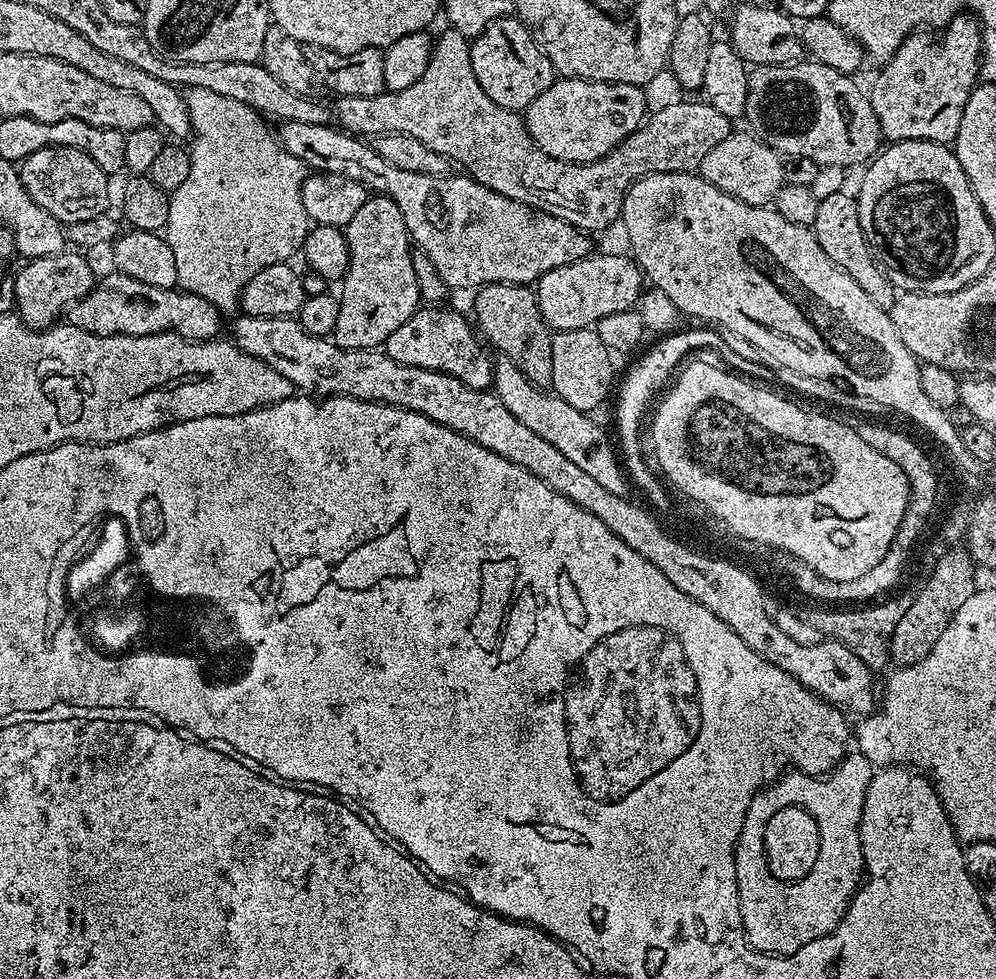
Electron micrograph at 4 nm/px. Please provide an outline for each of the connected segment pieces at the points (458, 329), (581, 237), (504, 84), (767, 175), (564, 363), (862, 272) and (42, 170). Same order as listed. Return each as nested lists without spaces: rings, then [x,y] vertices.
[[[448,306],[417,308],[409,320],[402,322],[402,326],[398,326],[394,334],[390,334],[390,338],[382,346],[383,351],[394,358],[394,362],[402,362],[402,366],[418,366],[426,370],[445,372],[471,388],[491,389],[494,360],[491,355],[488,357],[489,349],[474,331],[469,317],[467,320],[462,313],[451,312],[444,307]]]
[[[283,122],[279,128],[278,139],[281,146],[290,154],[294,154],[294,158],[301,160],[305,169],[350,178],[350,182],[358,182],[367,188],[369,193],[398,202],[398,210],[402,210],[402,218],[406,222],[411,243],[419,251],[427,254],[430,262],[434,262],[434,266],[438,266],[438,274],[442,282],[448,284],[449,289],[479,290],[486,284],[532,286],[542,274],[558,270],[558,266],[566,266],[570,262],[581,260],[583,256],[593,251],[592,244],[588,241],[591,240],[589,233],[583,232],[581,228],[576,228],[562,218],[554,218],[554,214],[546,214],[522,202],[514,202],[514,198],[506,198],[482,186],[467,174],[431,176],[400,170],[376,153],[367,139],[345,132],[329,123]]]
[[[515,15],[490,22],[482,34],[474,37],[470,44],[470,66],[474,70],[474,78],[478,78],[478,86],[482,86],[498,106],[512,112],[528,108],[530,102],[551,86],[554,79],[552,63],[534,42],[527,26]]]
[[[734,130],[725,140],[718,142],[718,146],[714,146],[706,158],[702,158],[698,174],[735,200],[762,208],[775,201],[778,190],[784,184],[784,165],[782,156],[752,132]]]
[[[579,328],[578,330],[556,332],[552,338],[552,357],[554,358],[554,374],[550,385],[551,391],[566,402],[570,402],[570,406],[574,410],[592,414],[607,396],[609,399],[614,388],[614,376],[612,380],[612,360],[614,360],[614,356],[606,346],[602,346],[602,338],[598,338],[595,330],[592,328]]]
[[[843,190],[818,200],[818,214],[814,214],[812,233],[818,238],[818,246],[822,246],[822,250],[826,252],[826,258],[830,258],[834,266],[850,274],[850,278],[854,278],[854,283],[869,296],[870,302],[875,302],[882,309],[891,309],[898,295],[897,289],[892,287],[887,274],[876,263],[871,250],[868,249],[868,243],[862,234],[862,222],[858,218],[856,196],[847,194],[848,192]]]
[[[43,148],[35,154],[30,154],[24,160],[19,161],[18,171],[20,174],[22,186],[26,188],[27,194],[33,199],[33,202],[64,226],[74,222],[87,222],[90,218],[98,218],[98,214],[108,212],[108,184],[110,177],[104,173],[102,166],[90,158],[82,150],[73,148]]]

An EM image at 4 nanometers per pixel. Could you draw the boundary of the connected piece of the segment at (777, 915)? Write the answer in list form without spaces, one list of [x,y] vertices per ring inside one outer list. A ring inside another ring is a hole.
[[[852,750],[831,772],[808,776],[805,772],[788,770],[753,796],[736,839],[732,861],[736,885],[740,887],[744,937],[757,952],[792,956],[802,950],[802,946],[830,935],[839,926],[865,875],[860,818],[864,809],[864,791],[873,775],[874,765],[859,750]],[[780,804],[804,804],[804,807],[812,808],[816,820],[820,820],[820,864],[816,864],[816,872],[812,872],[804,884],[796,884],[796,888],[772,884],[768,872],[764,872],[764,860],[760,860],[760,828],[764,826],[764,820],[768,820],[768,812],[780,808]]]

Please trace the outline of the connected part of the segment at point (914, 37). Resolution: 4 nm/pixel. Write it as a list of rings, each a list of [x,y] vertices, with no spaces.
[[[961,14],[948,21],[939,34],[917,30],[906,37],[891,58],[883,61],[881,68],[884,69],[877,74],[872,89],[866,92],[877,116],[881,137],[888,142],[933,140],[951,145],[958,134],[958,126],[962,126],[962,110],[966,110],[966,102],[980,76],[980,22],[971,14]]]

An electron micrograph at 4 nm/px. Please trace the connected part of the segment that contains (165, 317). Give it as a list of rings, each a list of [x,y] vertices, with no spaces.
[[[115,270],[109,276],[101,275],[97,279],[90,294],[75,300],[66,309],[67,323],[78,326],[78,330],[86,330],[95,336],[153,336],[159,332],[173,332],[184,340],[214,340],[221,335],[221,309],[206,298],[193,292],[185,292],[176,288],[159,288],[146,286],[146,282],[138,282],[138,278],[130,278],[130,274],[122,274]]]

